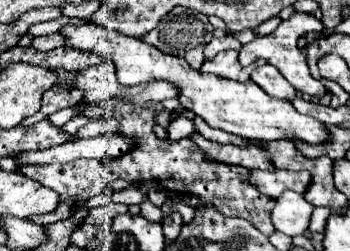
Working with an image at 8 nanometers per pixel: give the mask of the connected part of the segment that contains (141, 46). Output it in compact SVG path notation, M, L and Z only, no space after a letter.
M88 20L80 26L66 24L60 28L60 34L66 38L66 46L74 50L94 52L102 58L110 58L116 64L116 76L122 86L136 86L144 82L170 82L178 88L178 100L184 108L192 110L196 116L202 116L210 126L220 128L224 132L248 138L248 140L280 140L280 138L300 138L310 144L318 144L326 140L326 126L312 116L304 116L294 110L288 100L278 100L268 96L260 86L252 80L248 82L232 82L224 78L216 78L214 74L200 74L194 70L184 58L164 54L154 46L138 40L128 38L120 32L104 28L96 20Z

